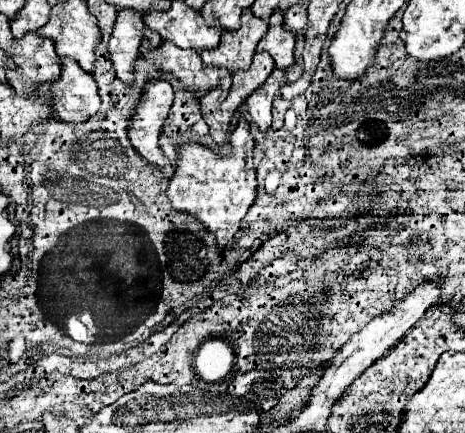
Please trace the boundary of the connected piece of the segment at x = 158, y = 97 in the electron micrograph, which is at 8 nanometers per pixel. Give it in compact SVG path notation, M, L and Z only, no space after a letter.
M153 79L143 85L141 95L143 101L139 101L131 113L127 137L143 159L163 169L171 161L163 155L157 141L173 103L173 87L165 79Z

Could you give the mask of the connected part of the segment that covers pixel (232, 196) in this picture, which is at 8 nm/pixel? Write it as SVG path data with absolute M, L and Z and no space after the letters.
M239 117L235 131L229 137L231 153L219 155L209 147L187 141L177 151L177 167L169 181L167 197L177 211L189 213L199 219L215 237L219 247L225 247L233 235L239 231L241 219L247 215L255 201L257 179L253 165L253 137L249 133L249 123Z

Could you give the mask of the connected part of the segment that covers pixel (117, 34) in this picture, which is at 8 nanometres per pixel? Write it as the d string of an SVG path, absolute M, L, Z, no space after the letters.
M121 9L115 19L107 51L115 65L117 77L125 85L133 83L133 65L143 41L151 41L153 45L157 45L161 37L157 31L151 31L143 23L143 17L135 9Z

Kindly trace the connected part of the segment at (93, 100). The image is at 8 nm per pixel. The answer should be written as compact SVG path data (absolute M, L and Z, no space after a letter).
M63 57L61 59L61 77L57 81L65 81L65 89L61 95L53 97L51 107L57 117L65 123L77 125L87 121L99 111L101 99L97 93L97 83L93 75L85 73L77 61Z

